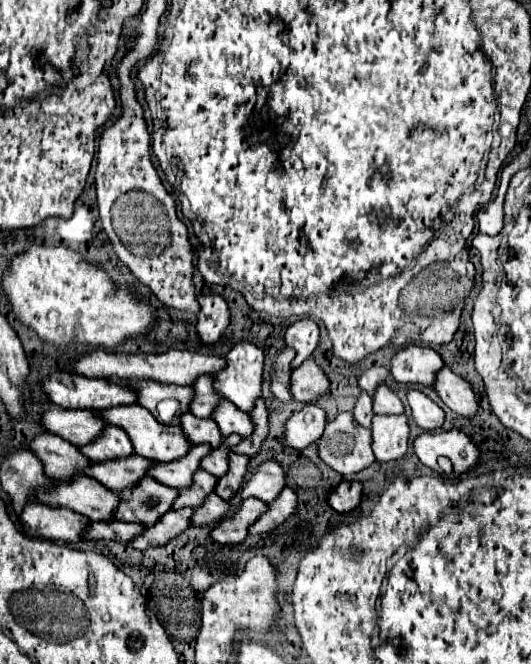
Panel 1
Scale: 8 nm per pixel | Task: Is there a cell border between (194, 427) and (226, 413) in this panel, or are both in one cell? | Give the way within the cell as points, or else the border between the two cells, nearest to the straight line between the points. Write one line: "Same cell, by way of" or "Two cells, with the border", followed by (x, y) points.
Two cells, with the border (211, 417), (211, 420), (214, 420), (217, 423), (217, 426), (219, 427), (219, 430), (221, 431), (221, 434), (224, 437)

